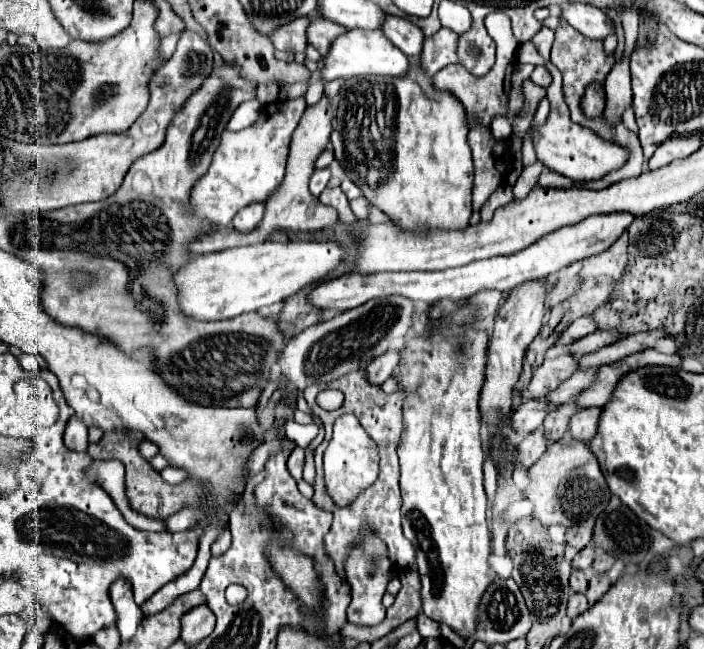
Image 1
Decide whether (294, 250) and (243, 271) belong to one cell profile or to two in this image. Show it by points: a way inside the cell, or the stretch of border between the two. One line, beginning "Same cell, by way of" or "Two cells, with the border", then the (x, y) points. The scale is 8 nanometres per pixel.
Same cell, by way of (268, 261)

